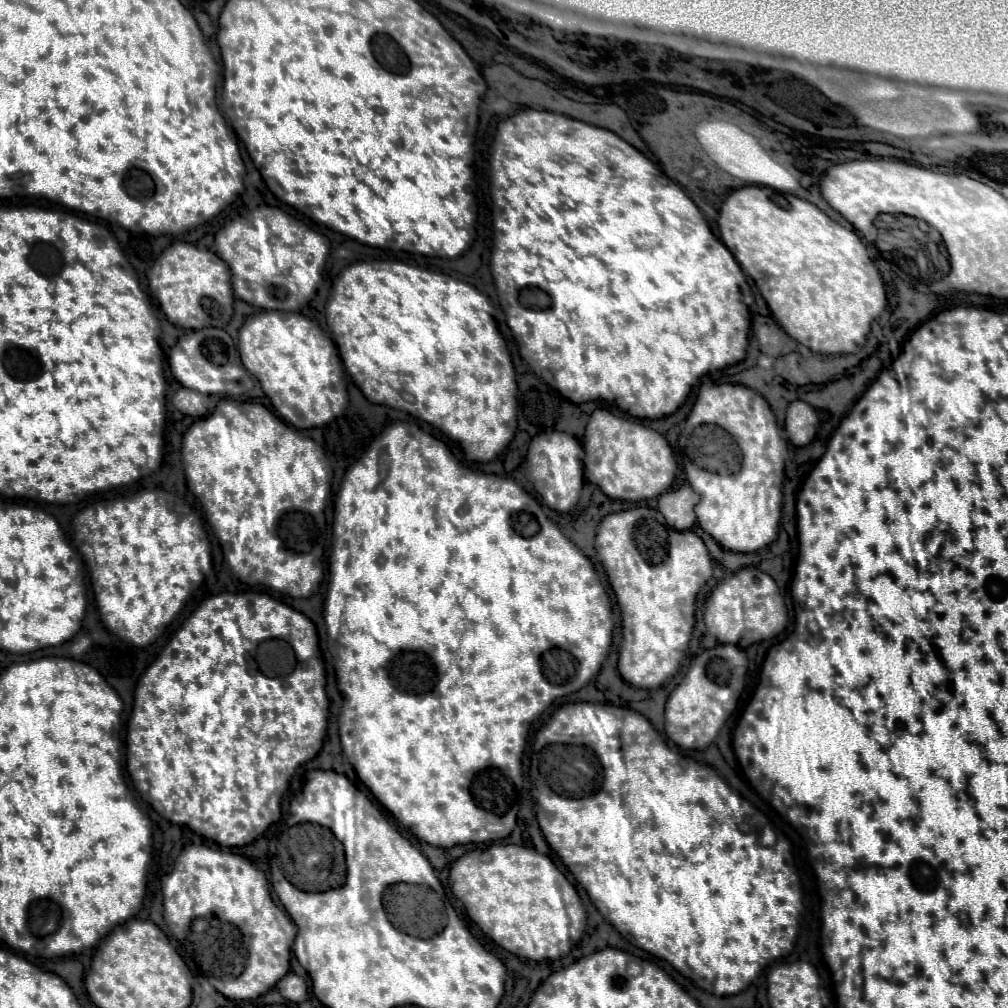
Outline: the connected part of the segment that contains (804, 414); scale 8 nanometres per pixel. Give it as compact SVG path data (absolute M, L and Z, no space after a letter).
M804 400L790 402L786 410L786 434L792 444L808 446L816 436L816 426L818 426L818 414L808 402Z

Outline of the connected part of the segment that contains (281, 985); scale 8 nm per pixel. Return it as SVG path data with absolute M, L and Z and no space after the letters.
M288 972L288 974L276 984L276 988L278 988L278 992L280 992L286 1000L290 1000L290 1002L304 1002L304 1000L306 1000L306 994L308 994L306 982L304 982L298 974L294 974L294 972Z

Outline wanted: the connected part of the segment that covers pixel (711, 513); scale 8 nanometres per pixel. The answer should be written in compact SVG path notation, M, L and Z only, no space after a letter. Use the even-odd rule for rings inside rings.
M704 384L686 420L686 434L680 440L686 452L686 478L692 490L700 494L696 516L702 530L706 530L720 546L732 552L756 552L768 546L778 536L786 458L786 444L780 438L780 430L768 402L758 392L742 384ZM716 428L722 428L722 432L728 432L728 436L716 436L720 432Z

